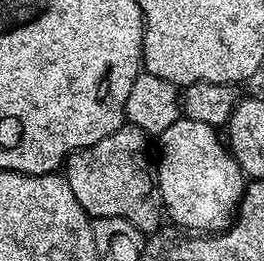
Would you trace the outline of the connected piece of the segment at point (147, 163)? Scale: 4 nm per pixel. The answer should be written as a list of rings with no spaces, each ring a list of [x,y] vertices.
[[[124,123],[109,138],[101,138],[101,142],[93,142],[93,146],[78,148],[70,153],[65,161],[65,175],[69,182],[69,190],[77,197],[77,202],[94,218],[125,218],[125,222],[133,222],[137,230],[145,234],[158,233],[165,220],[165,209],[157,164],[153,152],[147,149],[149,137],[140,128]]]

